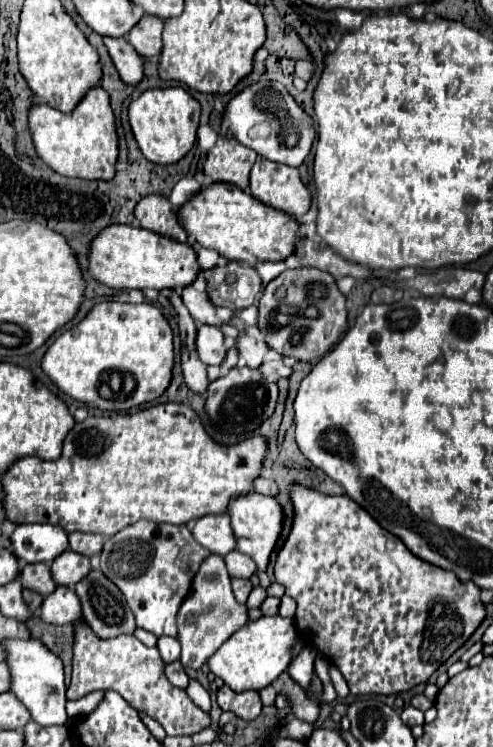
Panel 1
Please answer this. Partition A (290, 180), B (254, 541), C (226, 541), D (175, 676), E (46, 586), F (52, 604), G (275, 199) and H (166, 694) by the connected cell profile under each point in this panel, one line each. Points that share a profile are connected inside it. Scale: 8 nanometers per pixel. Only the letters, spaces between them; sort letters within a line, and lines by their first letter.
A G
B
C
D
E
F
H

